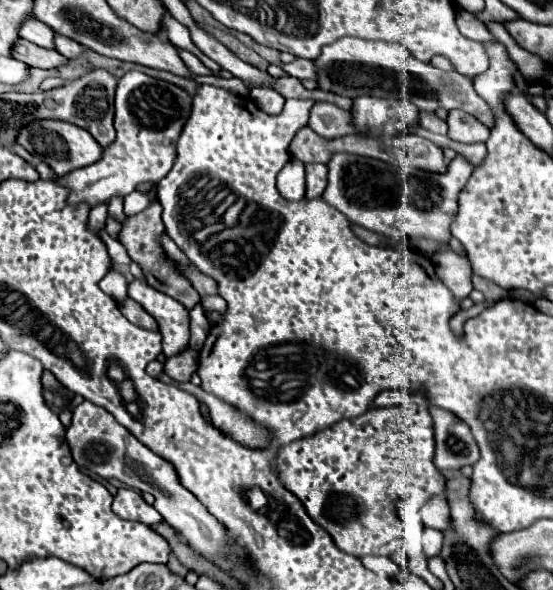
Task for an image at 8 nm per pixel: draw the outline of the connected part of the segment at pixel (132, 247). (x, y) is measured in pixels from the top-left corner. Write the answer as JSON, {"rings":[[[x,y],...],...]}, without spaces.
{"rings":[[[155,201],[153,205],[149,205],[145,211],[127,217],[127,221],[123,223],[123,229],[119,233],[119,241],[123,243],[123,247],[127,249],[129,257],[133,261],[137,261],[145,273],[145,279],[151,287],[155,287],[157,291],[177,299],[179,303],[183,303],[187,309],[193,309],[193,305],[201,299],[199,293],[195,293],[193,285],[187,281],[187,277],[181,277],[183,273],[179,273],[179,269],[175,269],[175,263],[171,261],[171,257],[167,257],[163,245],[161,245],[161,237],[165,233],[165,225],[161,219],[161,205]]]}

